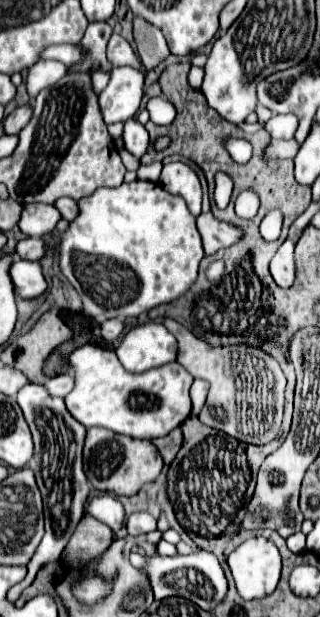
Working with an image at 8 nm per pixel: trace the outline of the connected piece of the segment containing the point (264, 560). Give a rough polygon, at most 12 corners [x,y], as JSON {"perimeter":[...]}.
{"perimeter":[[250,538],[228,554],[238,594],[264,598],[280,580],[280,552]]}

